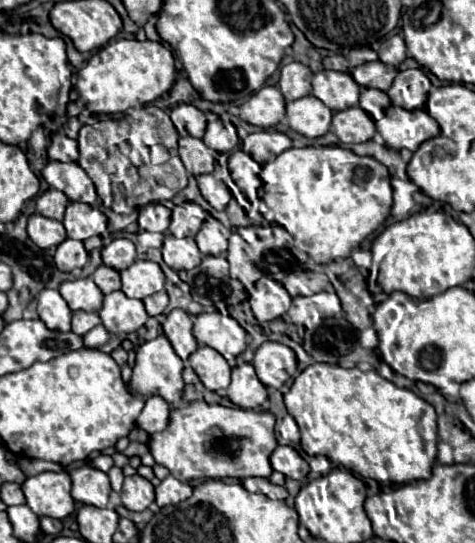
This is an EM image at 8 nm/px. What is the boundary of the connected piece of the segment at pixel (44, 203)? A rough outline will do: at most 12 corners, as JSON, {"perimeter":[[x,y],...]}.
{"perimeter":[[60,190],[36,198],[36,212],[62,220],[68,198]]}

